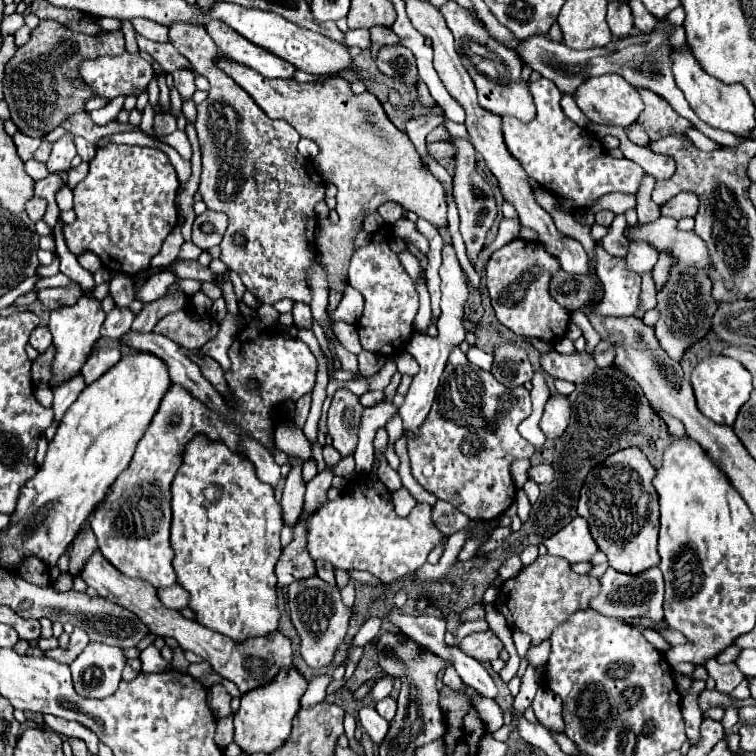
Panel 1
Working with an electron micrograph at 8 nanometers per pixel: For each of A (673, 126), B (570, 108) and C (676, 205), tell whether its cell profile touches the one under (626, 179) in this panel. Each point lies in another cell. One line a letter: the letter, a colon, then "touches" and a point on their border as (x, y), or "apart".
A: apart
B: touches (570, 117)
C: apart

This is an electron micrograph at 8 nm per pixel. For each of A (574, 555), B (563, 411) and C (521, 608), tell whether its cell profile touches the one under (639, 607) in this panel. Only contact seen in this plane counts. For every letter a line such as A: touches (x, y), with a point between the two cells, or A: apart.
A: apart
B: apart
C: touches (597, 592)

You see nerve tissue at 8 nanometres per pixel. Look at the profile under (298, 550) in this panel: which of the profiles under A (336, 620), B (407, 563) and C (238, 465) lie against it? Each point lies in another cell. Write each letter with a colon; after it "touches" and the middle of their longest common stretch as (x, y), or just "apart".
A: touches (299, 579)
B: touches (306, 546)
C: touches (275, 572)

